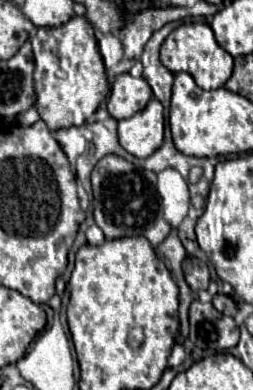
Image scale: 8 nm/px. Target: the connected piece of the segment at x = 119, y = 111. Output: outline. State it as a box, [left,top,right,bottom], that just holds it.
[107,74,153,120]

